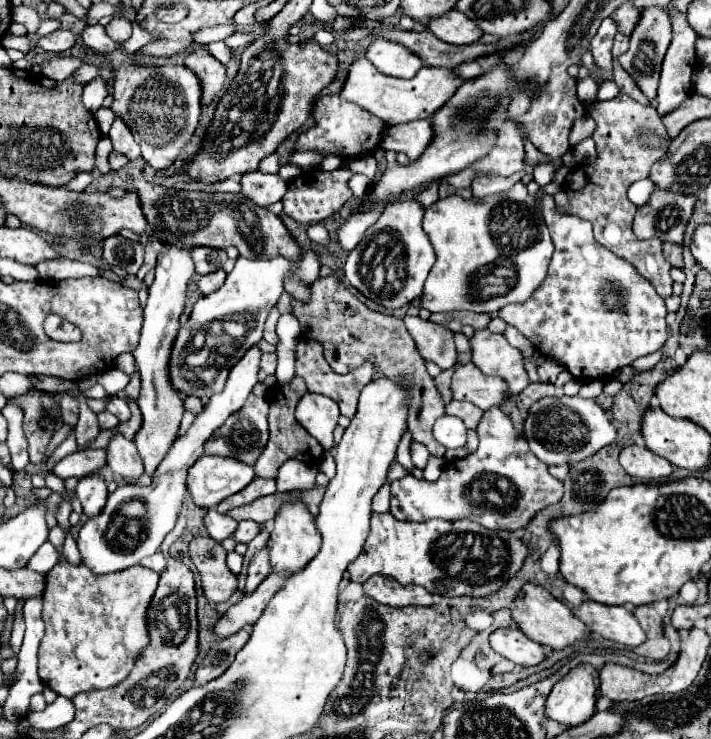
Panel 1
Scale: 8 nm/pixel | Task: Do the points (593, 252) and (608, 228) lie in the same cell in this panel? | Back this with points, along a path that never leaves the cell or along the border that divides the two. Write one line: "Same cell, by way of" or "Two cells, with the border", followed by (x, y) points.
Two cells, with the border (571, 214), (590, 221), (593, 226), (595, 239), (603, 247), (611, 250), (614, 254), (622, 257), (632, 265)

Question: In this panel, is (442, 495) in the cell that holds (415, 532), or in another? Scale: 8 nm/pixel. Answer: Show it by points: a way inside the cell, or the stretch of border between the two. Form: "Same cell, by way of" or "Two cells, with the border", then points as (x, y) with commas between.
Two cells, with the border (390, 512), (401, 521), (421, 522), (436, 518), (444, 519), (445, 521), (470, 519), (487, 529), (511, 532)

